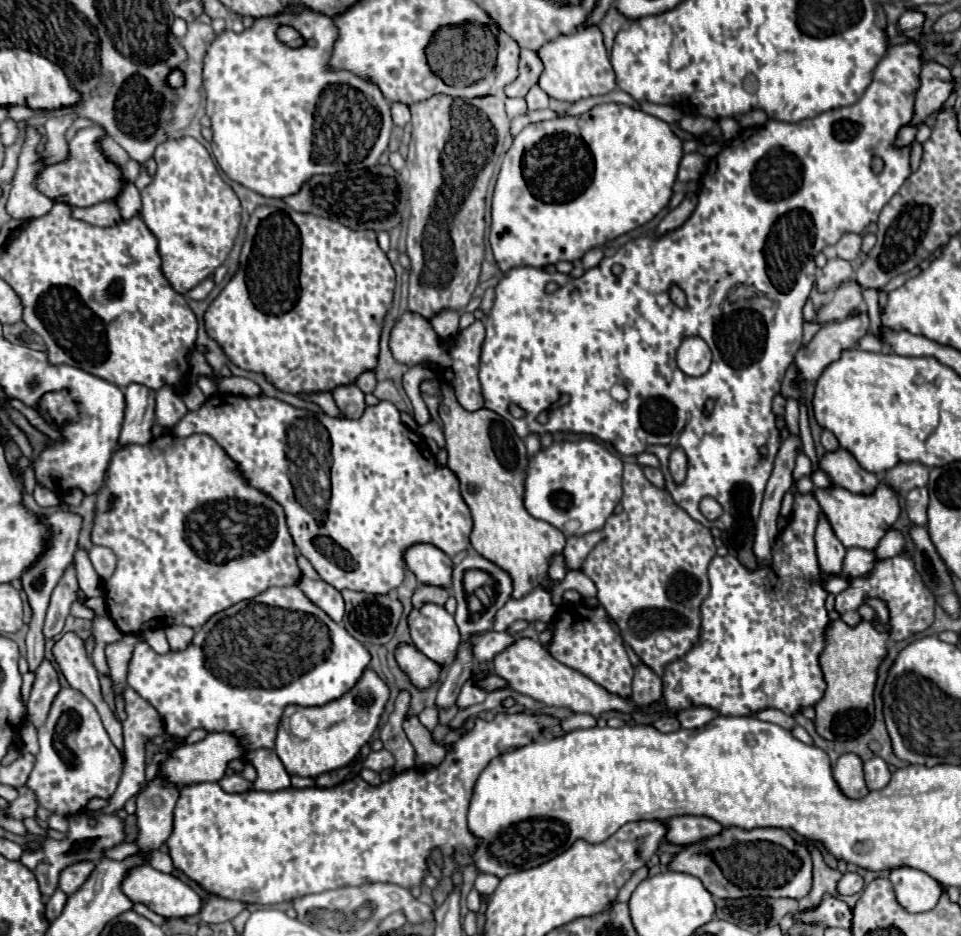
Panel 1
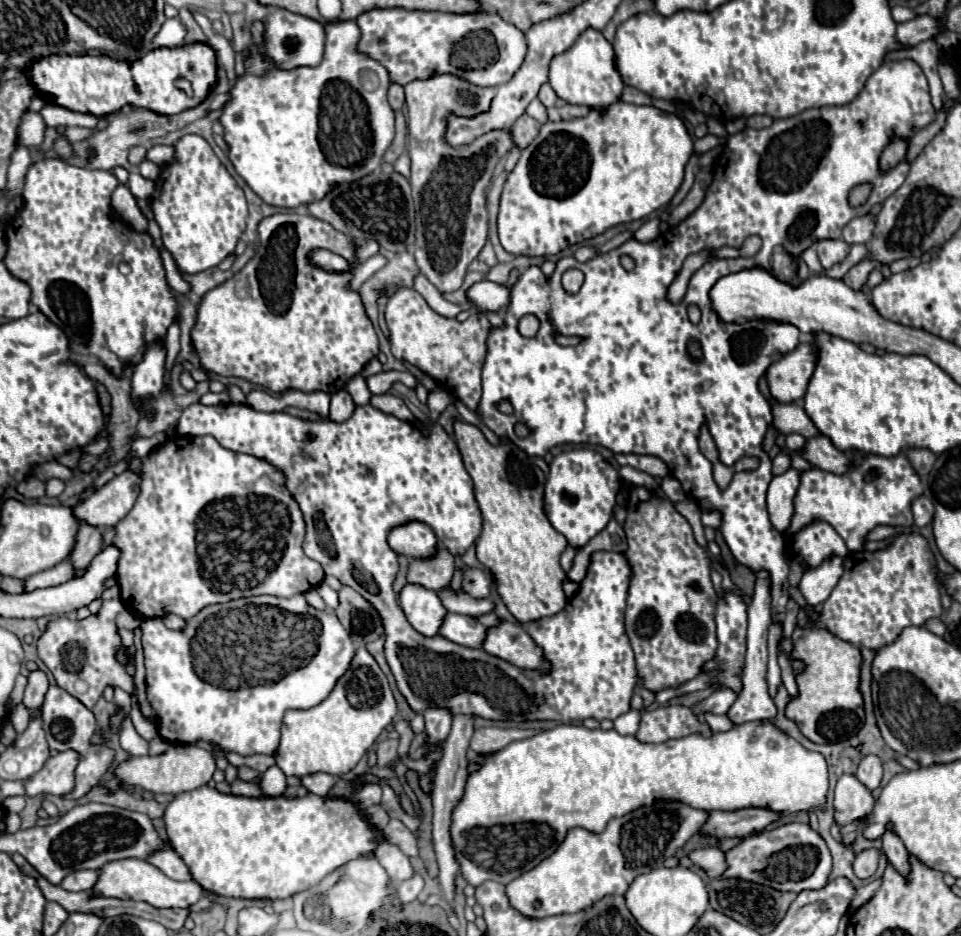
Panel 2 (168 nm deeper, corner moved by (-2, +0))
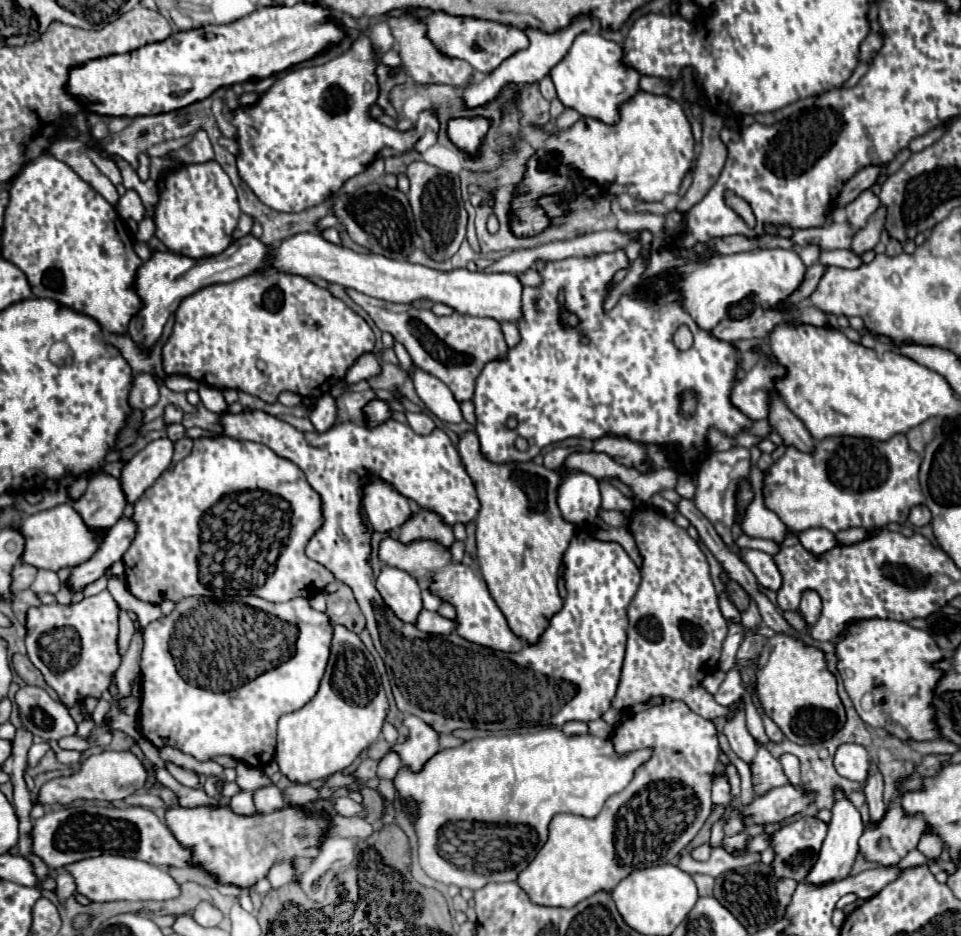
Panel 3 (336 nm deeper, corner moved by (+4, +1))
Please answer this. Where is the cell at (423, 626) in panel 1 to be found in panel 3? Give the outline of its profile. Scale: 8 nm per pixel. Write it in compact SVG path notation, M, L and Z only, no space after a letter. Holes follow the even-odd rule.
M383 567L381 575L377 577L377 589L389 609L405 621L415 623L419 613L423 611L421 589L413 575L401 571L397 567Z

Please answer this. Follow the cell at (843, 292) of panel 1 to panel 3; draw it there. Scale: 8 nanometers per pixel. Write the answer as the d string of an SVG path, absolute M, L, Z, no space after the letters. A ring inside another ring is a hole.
M881 207L873 215L873 219L869 219L867 227L863 227L861 231L855 233L851 251L855 255L863 255L865 251L871 251L879 243L879 239L881 239Z

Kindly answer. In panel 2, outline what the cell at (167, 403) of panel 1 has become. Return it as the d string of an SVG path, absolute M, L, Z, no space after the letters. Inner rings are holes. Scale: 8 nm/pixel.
M173 322L167 330L167 336L165 336L165 346L167 346L167 376L165 376L165 384L169 384L169 370L175 362L175 356L179 352L179 324Z

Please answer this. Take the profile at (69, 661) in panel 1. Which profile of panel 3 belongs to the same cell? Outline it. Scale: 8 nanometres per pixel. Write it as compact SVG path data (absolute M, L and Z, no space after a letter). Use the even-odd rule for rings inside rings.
M109 591L85 597L85 601L77 605L73 603L71 607L51 603L39 609L29 609L25 637L29 659L67 707L81 707L85 697L101 697L101 693L111 687L113 675L121 663L117 615L119 605Z

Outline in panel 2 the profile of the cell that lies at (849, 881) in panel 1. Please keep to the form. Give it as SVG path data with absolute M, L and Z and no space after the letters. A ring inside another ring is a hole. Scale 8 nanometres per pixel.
M865 848L857 854L855 862L853 862L853 870L859 878L871 878L877 870L877 864L879 864L879 858L881 858L881 850L877 848Z

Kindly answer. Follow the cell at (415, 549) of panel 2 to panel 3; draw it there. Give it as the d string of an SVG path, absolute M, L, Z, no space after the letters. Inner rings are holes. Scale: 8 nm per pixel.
M369 479L369 487L365 487L363 509L371 527L377 533L389 533L393 529L399 529L413 517L409 499L397 495L393 487L381 483L379 479Z

